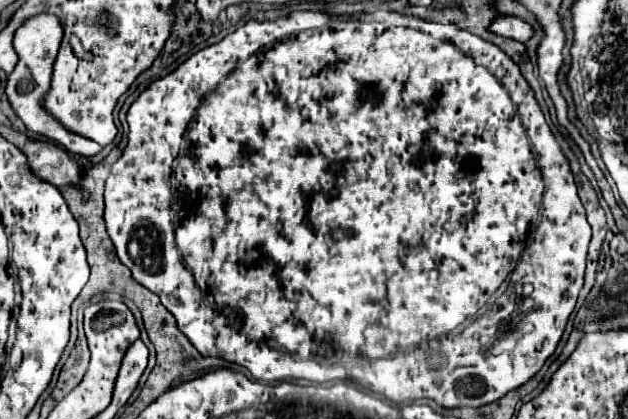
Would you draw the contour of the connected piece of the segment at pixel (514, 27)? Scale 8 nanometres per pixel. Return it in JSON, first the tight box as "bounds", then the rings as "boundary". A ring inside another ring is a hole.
{"bounds":[490,16,534,42],"boundary":[[[500,16],[498,20],[494,20],[494,24],[490,28],[492,28],[492,32],[496,32],[500,36],[514,38],[518,42],[528,42],[534,36],[534,28],[528,22],[514,18],[514,16]]]}

